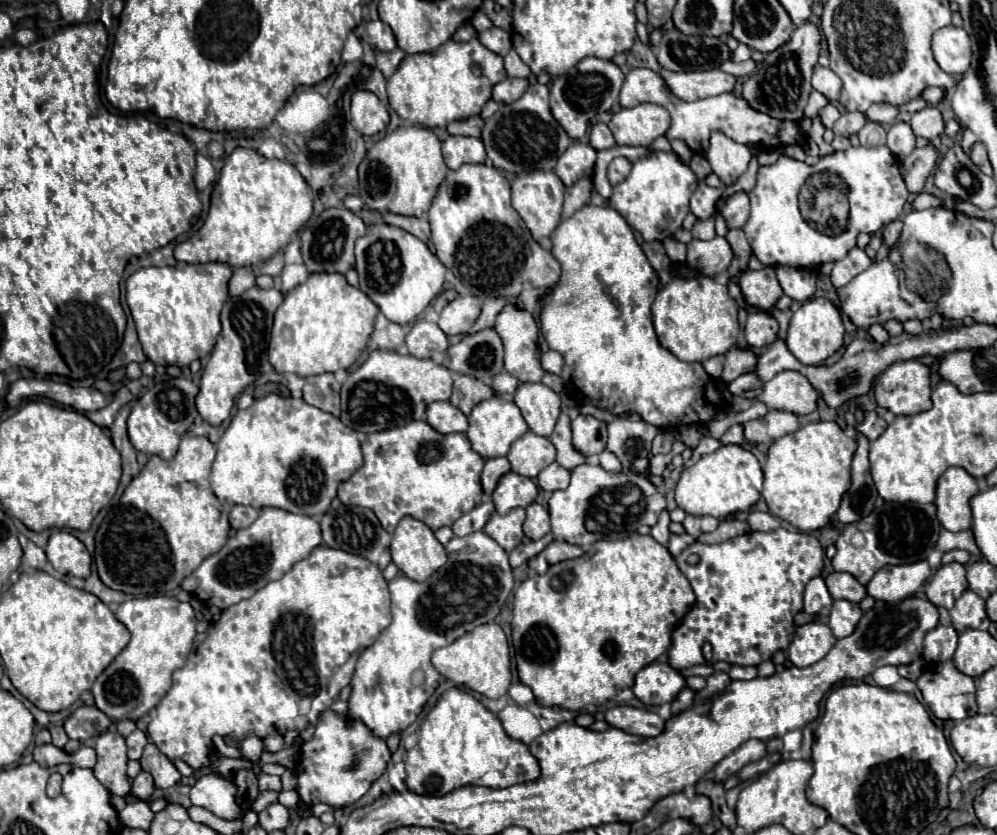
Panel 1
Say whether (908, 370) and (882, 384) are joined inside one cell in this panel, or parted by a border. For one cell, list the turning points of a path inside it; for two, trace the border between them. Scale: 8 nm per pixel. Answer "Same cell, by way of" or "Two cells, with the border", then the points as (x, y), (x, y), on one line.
Same cell, by way of (900, 370)

